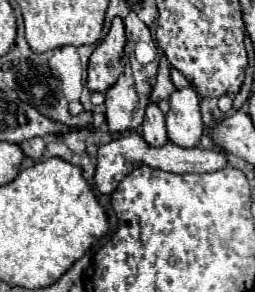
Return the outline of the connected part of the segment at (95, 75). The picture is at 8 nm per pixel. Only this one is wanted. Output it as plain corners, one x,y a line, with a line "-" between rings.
113,18
111,30
105,40
95,48
89,58
89,76
87,88
91,92
107,92
125,68
123,60
123,46
125,46
125,30
123,20

